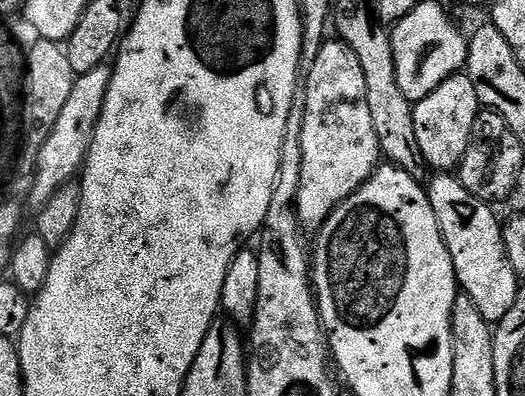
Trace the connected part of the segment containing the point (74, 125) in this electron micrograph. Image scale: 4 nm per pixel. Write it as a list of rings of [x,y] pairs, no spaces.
[[[104,64],[76,77],[73,92],[69,92],[69,100],[65,103],[57,124],[53,124],[53,132],[49,132],[49,140],[45,140],[41,148],[35,165],[35,176],[29,182],[32,211],[38,212],[51,199],[53,192],[57,192],[82,171],[103,111],[105,96],[109,92],[111,71],[112,67]]]

